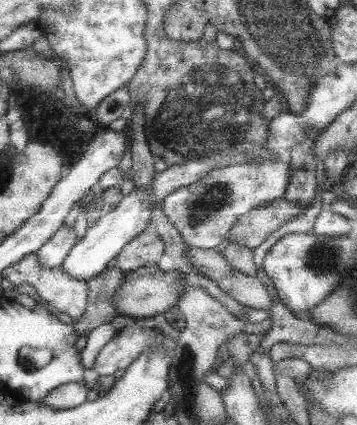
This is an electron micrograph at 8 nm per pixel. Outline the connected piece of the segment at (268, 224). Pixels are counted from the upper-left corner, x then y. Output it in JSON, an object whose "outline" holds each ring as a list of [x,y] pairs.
{"outline":[[[282,197],[271,200],[271,203],[253,208],[239,217],[226,240],[228,243],[239,244],[253,250],[271,233],[288,221],[296,219],[303,211],[305,209],[301,209],[299,204],[285,201]]]}

